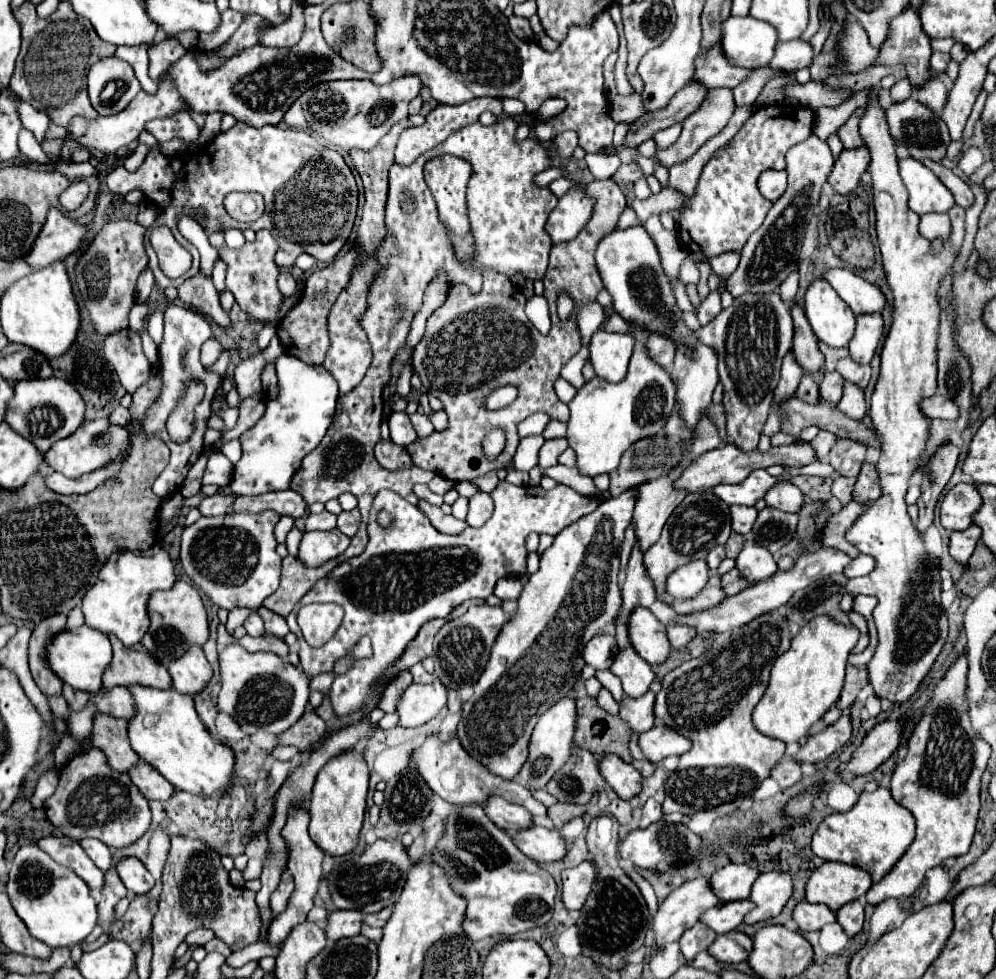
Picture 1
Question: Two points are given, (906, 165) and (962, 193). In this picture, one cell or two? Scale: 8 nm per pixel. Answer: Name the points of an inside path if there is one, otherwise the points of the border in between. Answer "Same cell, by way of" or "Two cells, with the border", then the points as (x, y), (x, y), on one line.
Two cells, with the border (923, 162), (950, 190), (950, 193), (954, 196), (955, 204)

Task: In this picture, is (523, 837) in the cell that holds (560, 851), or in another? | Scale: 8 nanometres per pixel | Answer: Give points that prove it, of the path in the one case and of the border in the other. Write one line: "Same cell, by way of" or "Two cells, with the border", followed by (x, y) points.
Same cell, by way of (541, 844)

